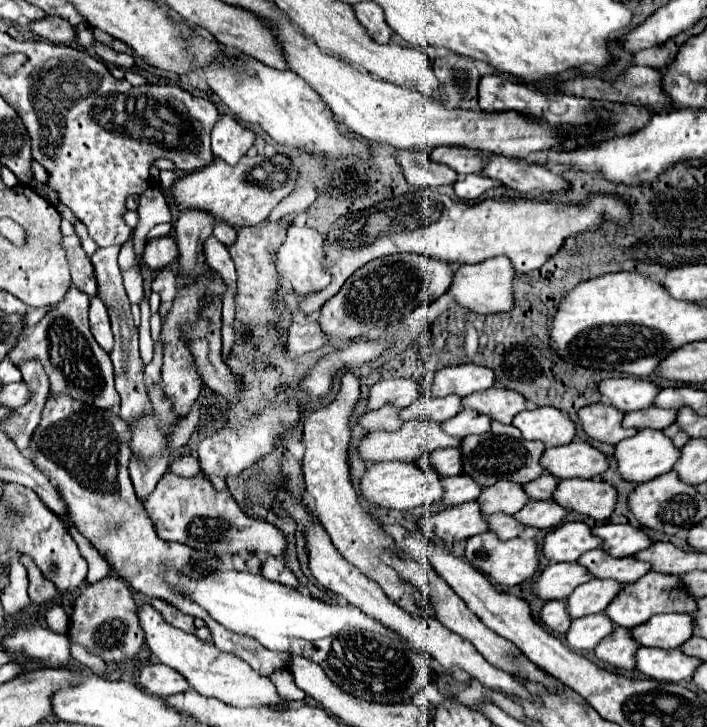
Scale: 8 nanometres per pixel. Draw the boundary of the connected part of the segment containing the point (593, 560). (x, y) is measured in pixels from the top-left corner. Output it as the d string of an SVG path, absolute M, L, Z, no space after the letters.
M602 548L584 552L578 558L578 564L588 568L596 578L612 578L612 580L620 580L622 584L636 582L644 574L650 572L650 564L648 562L634 560L632 556L630 558L612 558Z

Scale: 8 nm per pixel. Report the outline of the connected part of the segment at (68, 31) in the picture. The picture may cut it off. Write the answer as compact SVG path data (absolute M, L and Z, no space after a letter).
M46 16L30 22L34 34L54 44L76 44L76 28L58 16Z

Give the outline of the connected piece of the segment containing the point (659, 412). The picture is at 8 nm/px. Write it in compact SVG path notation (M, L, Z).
M650 406L644 410L636 410L636 412L628 412L624 416L624 428L656 428L656 430L664 430L670 424L676 422L676 414L678 410L674 408L658 408L658 406Z

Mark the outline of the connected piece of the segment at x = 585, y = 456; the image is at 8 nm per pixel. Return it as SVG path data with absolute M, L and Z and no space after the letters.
M574 440L566 446L548 448L542 456L542 466L556 478L596 478L610 468L606 454L588 442Z

